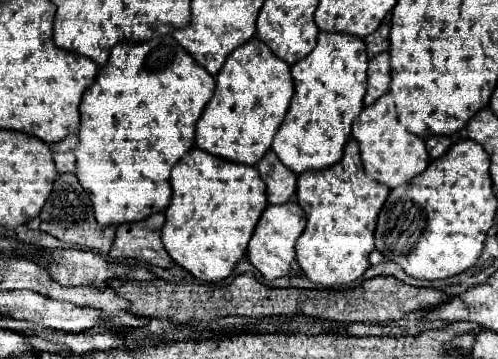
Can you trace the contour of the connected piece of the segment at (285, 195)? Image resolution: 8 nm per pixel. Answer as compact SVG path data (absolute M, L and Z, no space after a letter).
M267 151L265 157L255 167L267 185L267 201L271 205L281 205L291 201L297 189L297 173L283 167L283 163L279 163L273 151Z

